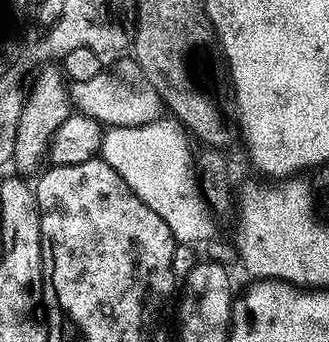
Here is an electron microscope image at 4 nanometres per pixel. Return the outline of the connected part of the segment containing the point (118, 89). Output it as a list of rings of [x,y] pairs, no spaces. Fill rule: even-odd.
[[[134,57],[113,59],[90,81],[78,81],[70,87],[72,106],[79,114],[97,119],[105,128],[141,127],[161,118],[162,104],[158,89],[150,85],[150,77],[142,73],[142,65]]]

